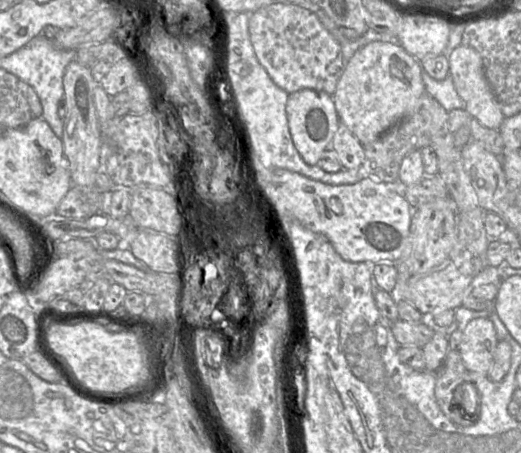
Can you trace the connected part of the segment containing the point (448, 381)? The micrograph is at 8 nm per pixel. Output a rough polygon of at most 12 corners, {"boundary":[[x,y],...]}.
{"boundary":[[449,349],[434,373],[435,398],[444,415],[459,426],[479,415],[461,408],[467,371],[459,351]]}

